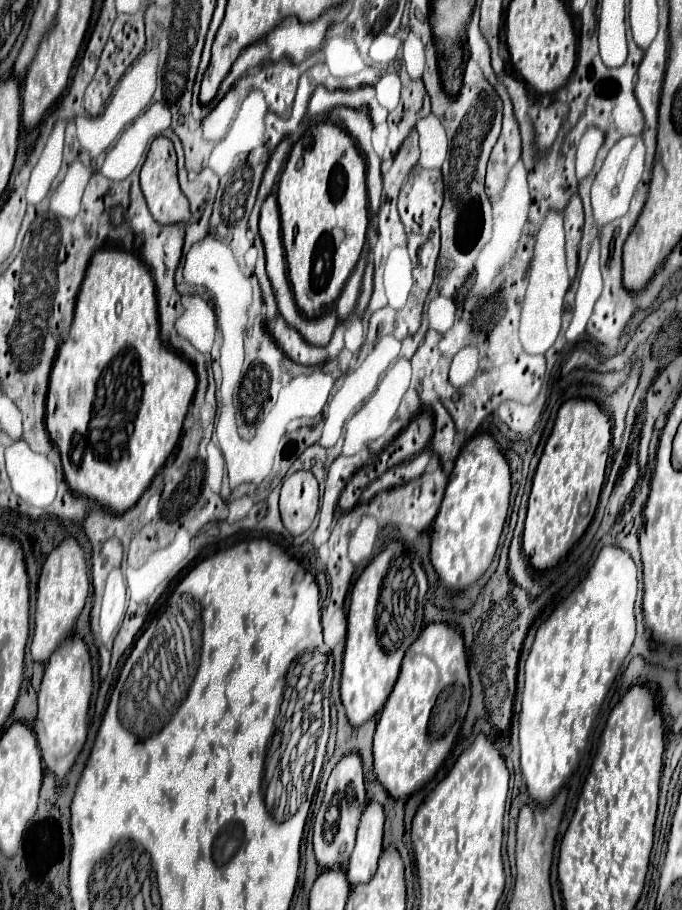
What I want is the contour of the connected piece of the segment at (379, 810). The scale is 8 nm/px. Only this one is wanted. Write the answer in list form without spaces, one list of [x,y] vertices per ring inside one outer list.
[[[371,801],[361,815],[355,849],[347,865],[347,879],[351,885],[367,883],[373,877],[377,869],[377,859],[383,849],[381,843],[383,843],[383,807]]]

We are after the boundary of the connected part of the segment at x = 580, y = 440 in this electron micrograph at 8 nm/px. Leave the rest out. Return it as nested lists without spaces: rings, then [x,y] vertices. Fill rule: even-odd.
[[[569,399],[559,411],[539,459],[533,487],[529,495],[523,551],[535,569],[553,567],[567,555],[575,541],[575,529],[579,523],[579,505],[583,499],[591,501],[591,513],[587,525],[597,507],[601,485],[605,479],[605,465],[611,445],[611,423],[605,411],[591,399]]]

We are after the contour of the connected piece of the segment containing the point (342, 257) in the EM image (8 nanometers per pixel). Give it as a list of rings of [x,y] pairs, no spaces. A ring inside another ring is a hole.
[[[329,121],[307,129],[293,145],[283,167],[277,185],[277,201],[295,301],[305,315],[315,317],[335,303],[365,243],[369,223],[365,161],[361,159],[353,139],[349,139],[339,125]],[[337,227],[343,229],[343,241],[337,241],[337,235],[333,235]]]

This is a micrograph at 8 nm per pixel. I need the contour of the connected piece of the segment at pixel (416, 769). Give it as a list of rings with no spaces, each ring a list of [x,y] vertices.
[[[429,623],[405,653],[399,679],[381,711],[373,739],[375,775],[391,797],[409,797],[433,779],[447,757],[455,741],[455,731],[459,733],[465,717],[465,701],[469,699],[469,671],[463,677],[461,663],[467,663],[461,633],[447,623]]]

